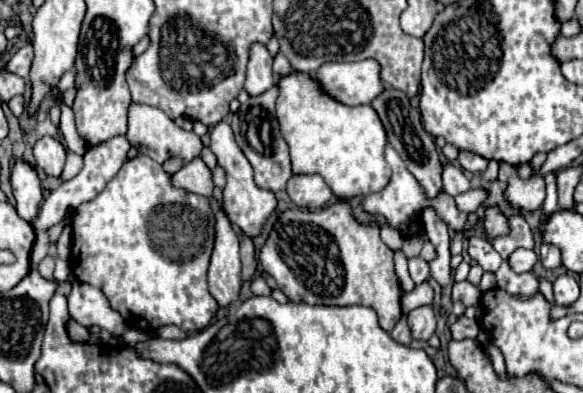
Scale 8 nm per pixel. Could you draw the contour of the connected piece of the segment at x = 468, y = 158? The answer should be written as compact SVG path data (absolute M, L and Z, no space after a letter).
M461 150L461 152L459 152L457 162L459 162L465 170L469 170L469 172L483 172L483 170L487 168L487 160L485 160L485 158L479 158L479 154L471 154L471 152L467 152L467 150Z

